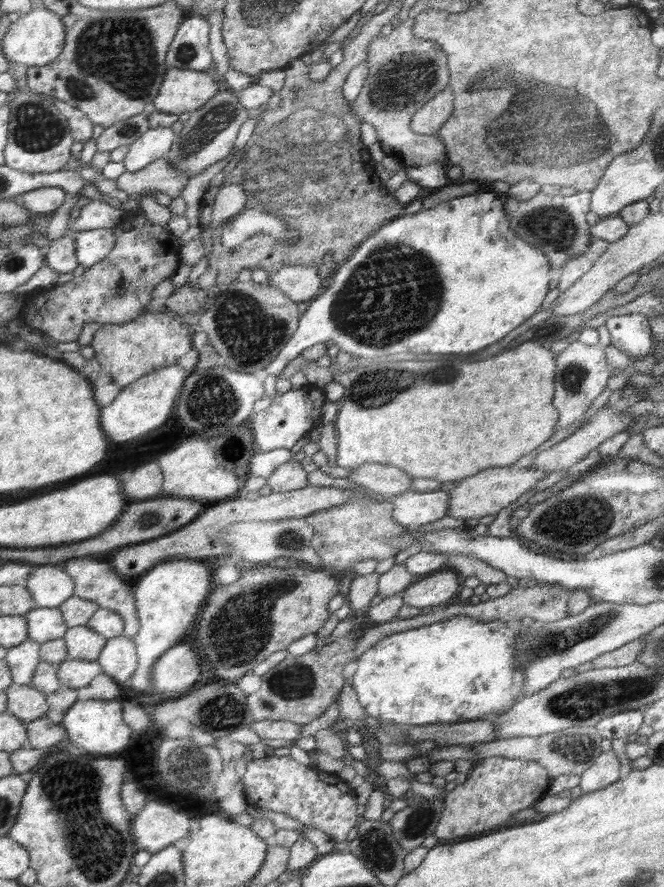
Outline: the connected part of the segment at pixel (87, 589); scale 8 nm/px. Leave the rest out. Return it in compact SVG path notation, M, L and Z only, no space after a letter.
M70 560L62 566L66 574L74 581L74 596L80 596L86 600L92 600L101 607L117 612L124 621L122 636L131 639L140 631L138 608L135 592L120 578L120 574L112 572L110 561L98 562L98 560Z

